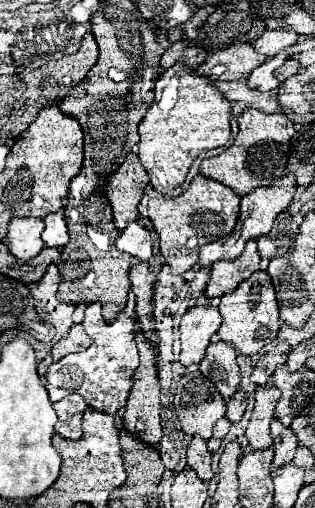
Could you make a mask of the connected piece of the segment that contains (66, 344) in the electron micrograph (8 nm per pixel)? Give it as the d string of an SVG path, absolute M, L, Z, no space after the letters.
M73 324L73 328L67 332L65 338L61 338L55 346L53 346L53 360L61 360L63 356L67 354L73 354L73 352L83 352L85 348L91 346L91 338L85 334L83 326L81 324Z

